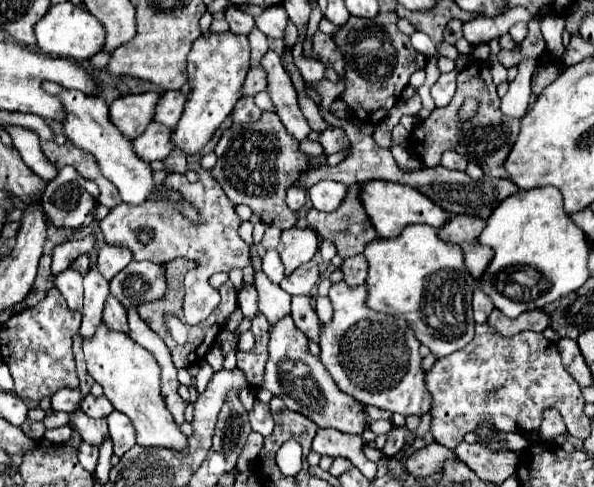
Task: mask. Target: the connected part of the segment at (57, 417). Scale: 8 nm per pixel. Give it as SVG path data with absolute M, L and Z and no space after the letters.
M49 412L43 422L47 428L57 428L57 426L63 426L69 422L69 414L66 412Z

